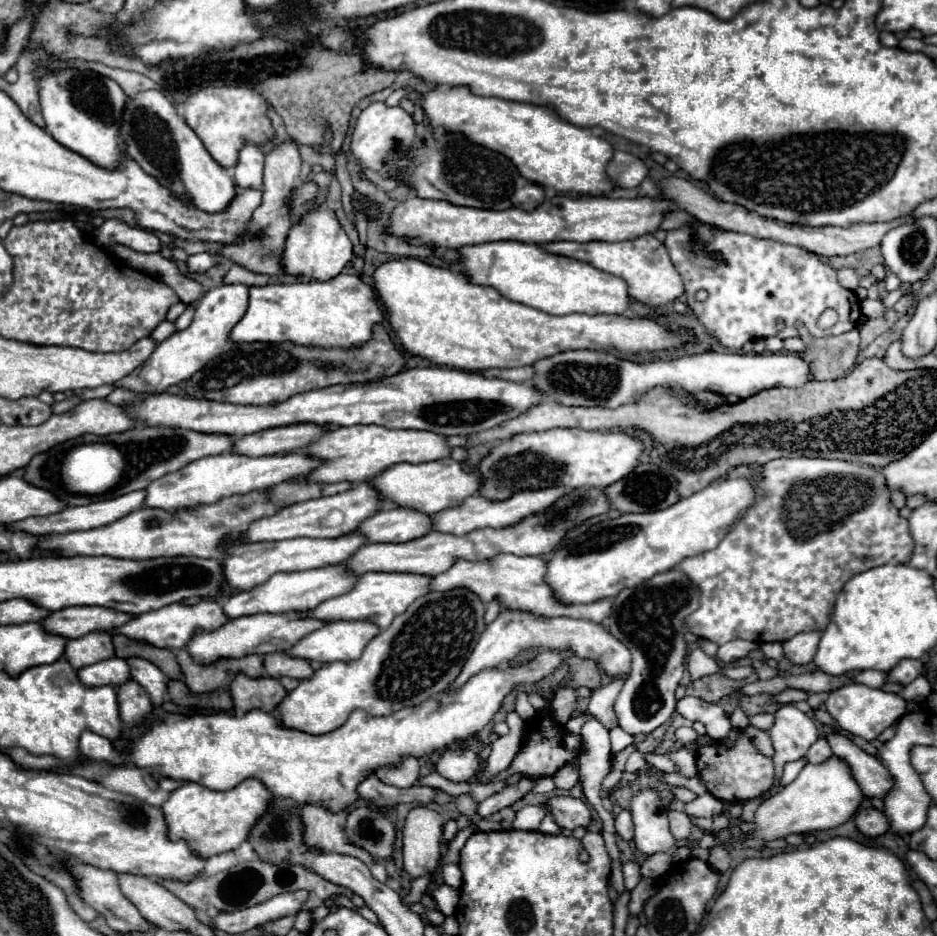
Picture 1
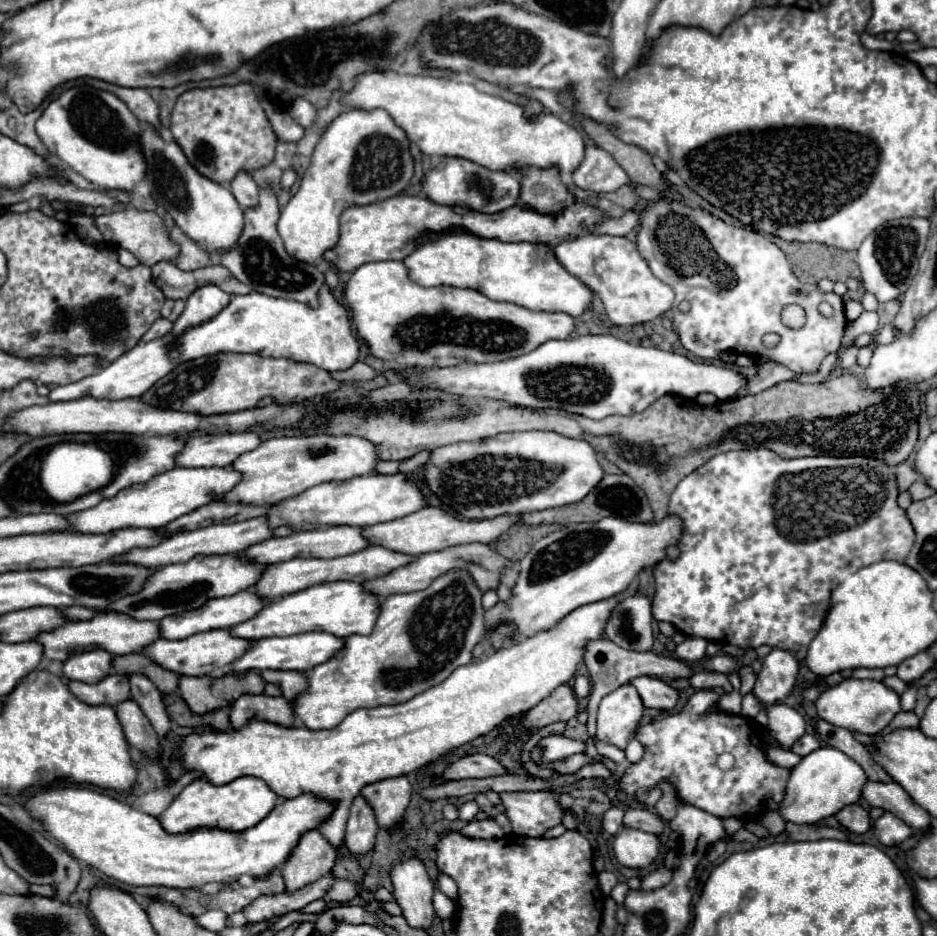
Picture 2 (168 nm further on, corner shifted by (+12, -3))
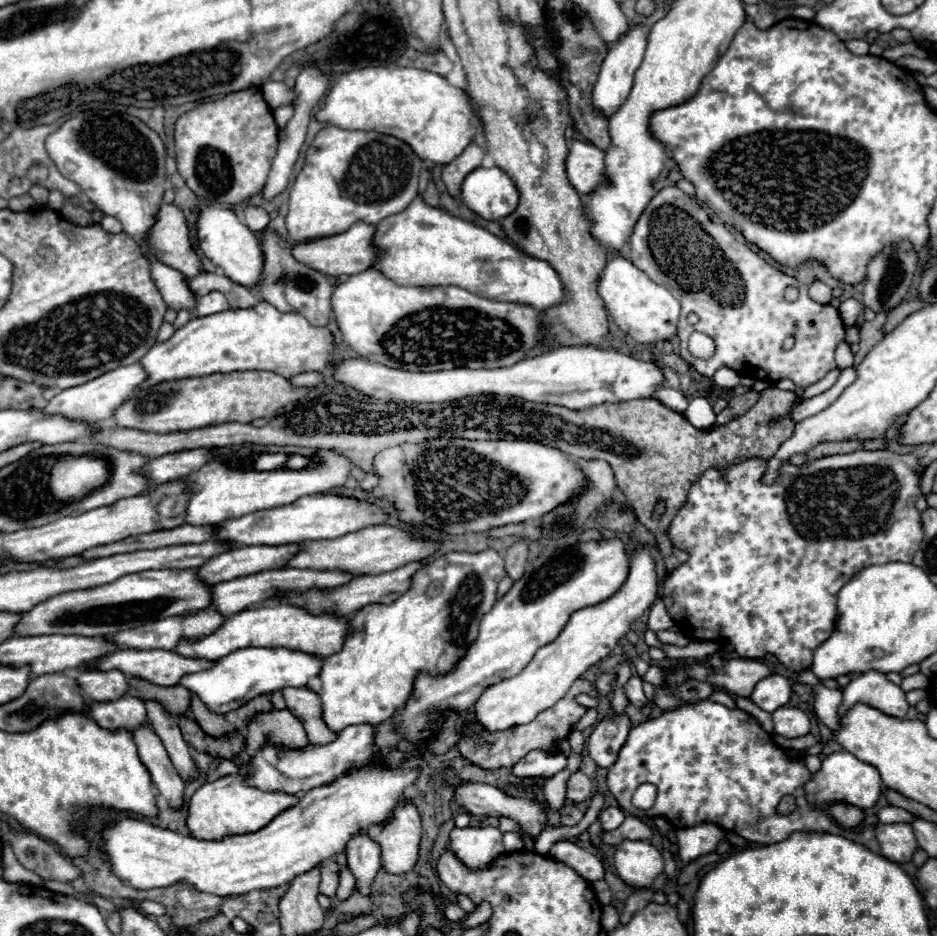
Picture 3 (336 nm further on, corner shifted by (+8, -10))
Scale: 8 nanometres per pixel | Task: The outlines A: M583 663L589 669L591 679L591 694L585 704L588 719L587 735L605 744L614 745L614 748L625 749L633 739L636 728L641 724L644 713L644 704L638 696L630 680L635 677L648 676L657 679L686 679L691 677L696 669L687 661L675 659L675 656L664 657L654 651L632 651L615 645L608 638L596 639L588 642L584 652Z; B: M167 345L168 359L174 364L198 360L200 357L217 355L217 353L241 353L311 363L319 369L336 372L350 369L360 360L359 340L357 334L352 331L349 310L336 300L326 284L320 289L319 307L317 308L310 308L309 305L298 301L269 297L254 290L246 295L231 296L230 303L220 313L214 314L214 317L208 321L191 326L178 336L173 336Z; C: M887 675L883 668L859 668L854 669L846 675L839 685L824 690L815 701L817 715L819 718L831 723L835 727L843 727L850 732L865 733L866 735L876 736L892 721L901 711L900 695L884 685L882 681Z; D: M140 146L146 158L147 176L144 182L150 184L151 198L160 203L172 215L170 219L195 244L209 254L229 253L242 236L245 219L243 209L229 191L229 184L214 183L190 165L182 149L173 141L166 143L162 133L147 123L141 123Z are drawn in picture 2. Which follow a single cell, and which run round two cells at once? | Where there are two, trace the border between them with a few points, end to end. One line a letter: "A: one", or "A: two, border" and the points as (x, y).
A: two, border (628, 684), (621, 684), (608, 692), (599, 701), (594, 734), (591, 736)
B: one
C: two, border (849, 675), (855, 678), (874, 678), (881, 681)
D: one

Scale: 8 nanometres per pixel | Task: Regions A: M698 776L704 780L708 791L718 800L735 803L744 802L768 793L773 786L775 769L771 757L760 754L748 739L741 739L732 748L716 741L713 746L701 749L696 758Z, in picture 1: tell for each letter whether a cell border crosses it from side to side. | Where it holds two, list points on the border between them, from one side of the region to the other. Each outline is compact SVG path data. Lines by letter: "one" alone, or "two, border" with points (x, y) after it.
A: one

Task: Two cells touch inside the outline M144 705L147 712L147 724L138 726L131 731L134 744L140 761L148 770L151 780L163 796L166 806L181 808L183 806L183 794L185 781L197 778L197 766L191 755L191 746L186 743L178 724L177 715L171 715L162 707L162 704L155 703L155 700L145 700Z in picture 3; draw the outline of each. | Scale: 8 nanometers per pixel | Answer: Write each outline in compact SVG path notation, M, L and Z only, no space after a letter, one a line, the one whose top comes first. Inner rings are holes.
M145 700L144 705L147 712L147 724L162 740L180 777L185 781L197 778L197 766L191 755L192 749L182 737L177 715L168 713L166 708L160 703L155 703L155 700Z
M142 724L131 731L134 744L140 761L148 770L151 780L163 796L166 806L181 808L183 806L183 794L185 780L178 774L170 760L168 751L164 748L162 740L152 730L149 724Z

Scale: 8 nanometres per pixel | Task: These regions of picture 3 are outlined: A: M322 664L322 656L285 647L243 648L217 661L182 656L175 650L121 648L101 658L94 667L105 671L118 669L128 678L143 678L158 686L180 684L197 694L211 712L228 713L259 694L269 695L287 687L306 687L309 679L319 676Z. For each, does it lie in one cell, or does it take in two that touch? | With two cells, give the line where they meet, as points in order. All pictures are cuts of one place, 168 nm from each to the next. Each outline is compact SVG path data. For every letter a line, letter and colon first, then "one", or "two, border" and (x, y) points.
A: two, border (216, 661), (209, 668), (184, 675), (179, 680), (179, 683)

